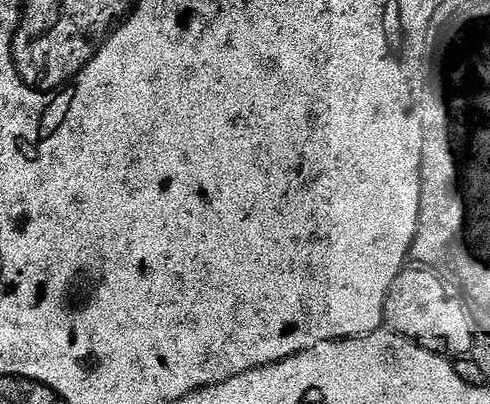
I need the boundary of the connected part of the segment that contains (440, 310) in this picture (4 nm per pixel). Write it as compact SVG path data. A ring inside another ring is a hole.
M410 267L398 275L386 299L384 321L395 334L438 354L456 358L473 352L473 320L469 319L465 307L449 295L445 285L426 271Z

